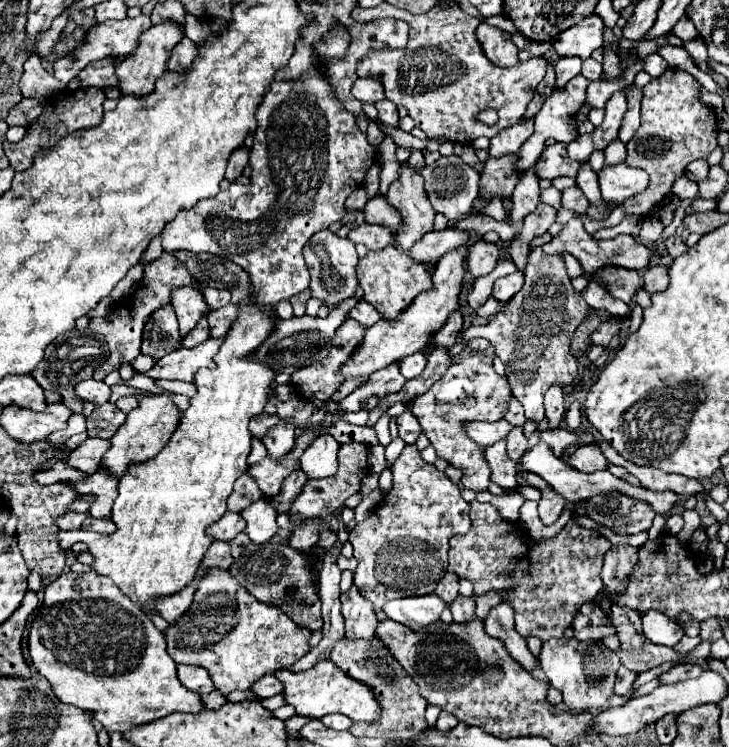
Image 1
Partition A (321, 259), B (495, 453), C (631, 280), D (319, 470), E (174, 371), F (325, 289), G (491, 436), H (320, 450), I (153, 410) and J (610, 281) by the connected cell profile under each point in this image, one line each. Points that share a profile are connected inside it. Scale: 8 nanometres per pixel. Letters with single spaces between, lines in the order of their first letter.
A F
B
C J
D H
E
G
I

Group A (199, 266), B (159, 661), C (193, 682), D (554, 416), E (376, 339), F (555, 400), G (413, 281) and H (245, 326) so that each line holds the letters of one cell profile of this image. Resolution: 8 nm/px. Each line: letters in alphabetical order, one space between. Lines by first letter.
A H
B
C
D F
E
G

